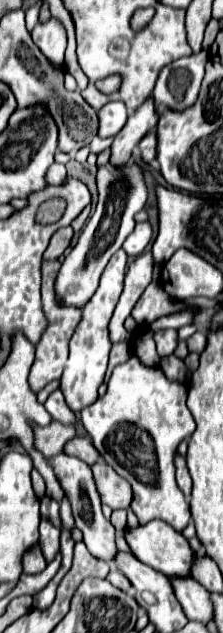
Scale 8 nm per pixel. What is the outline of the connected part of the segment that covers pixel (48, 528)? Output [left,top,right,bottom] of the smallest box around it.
[39,518,59,560]

